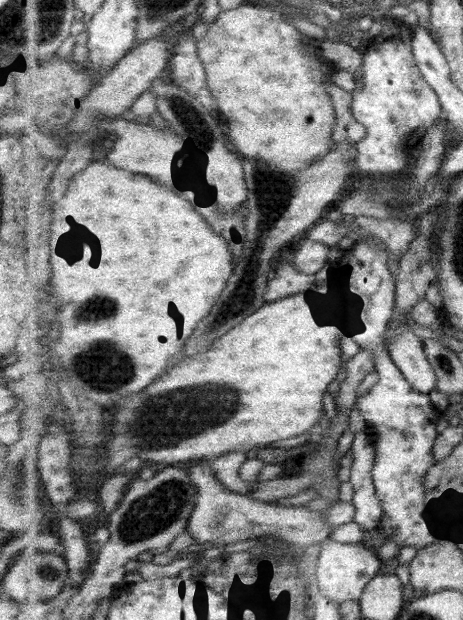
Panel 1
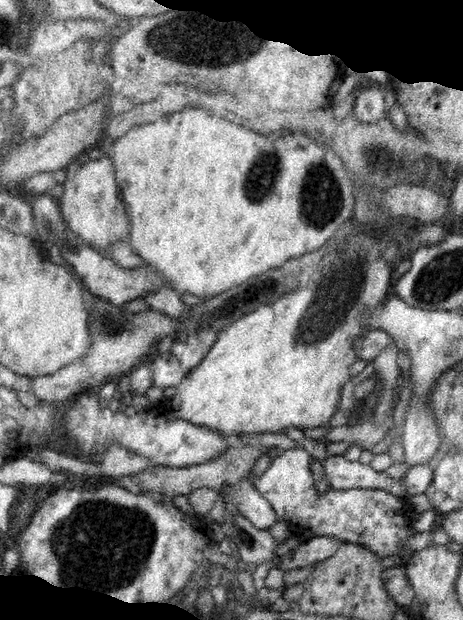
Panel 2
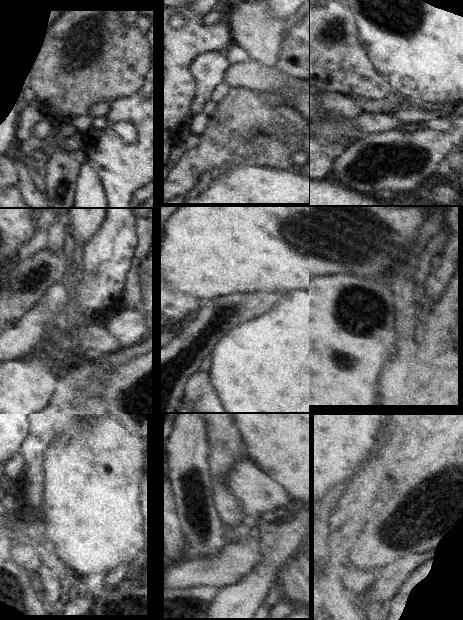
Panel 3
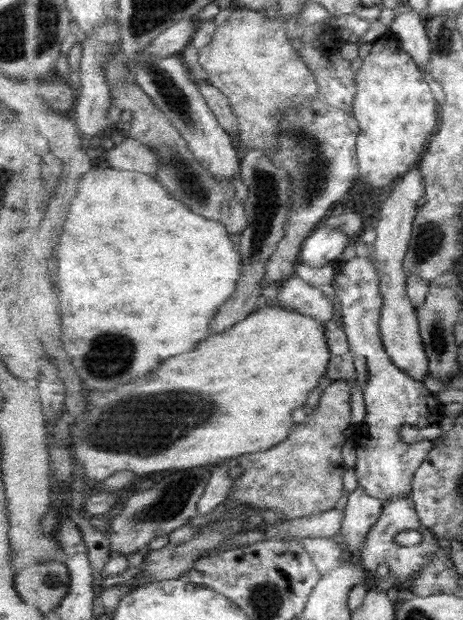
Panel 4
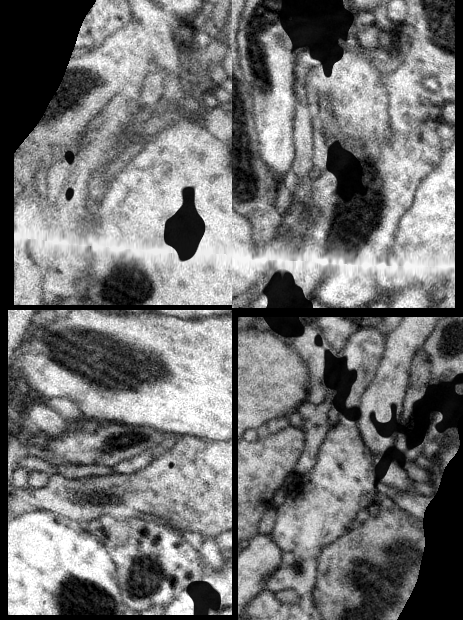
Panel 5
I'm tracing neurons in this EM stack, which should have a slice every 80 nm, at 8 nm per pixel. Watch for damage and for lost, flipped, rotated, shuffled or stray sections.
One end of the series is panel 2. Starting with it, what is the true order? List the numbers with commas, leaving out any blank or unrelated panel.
2, 1, 3, 4, 5

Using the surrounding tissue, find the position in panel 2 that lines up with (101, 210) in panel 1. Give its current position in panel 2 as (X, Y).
(161, 161)

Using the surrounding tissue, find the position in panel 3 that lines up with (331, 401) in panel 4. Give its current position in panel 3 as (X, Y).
(191, 181)

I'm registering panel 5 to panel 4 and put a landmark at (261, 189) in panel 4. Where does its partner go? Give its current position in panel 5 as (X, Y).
(299, 214)

